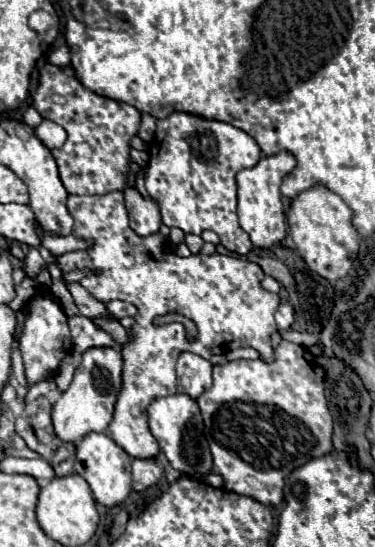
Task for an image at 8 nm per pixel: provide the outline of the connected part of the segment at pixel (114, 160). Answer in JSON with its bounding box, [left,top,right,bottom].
[32,63,140,195]

